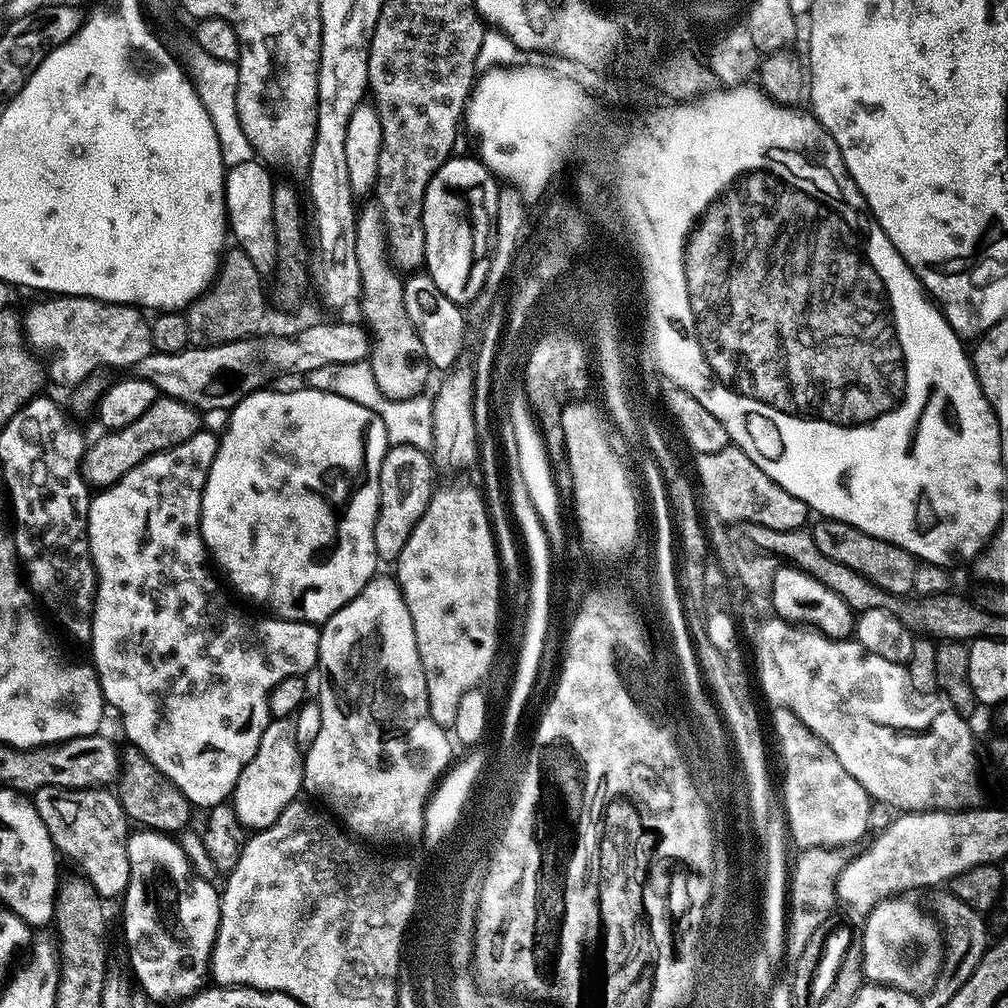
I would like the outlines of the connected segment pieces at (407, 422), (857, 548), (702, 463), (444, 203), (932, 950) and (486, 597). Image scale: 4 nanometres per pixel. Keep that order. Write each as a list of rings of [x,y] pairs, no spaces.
[[[368,360],[358,362],[342,362],[330,366],[318,366],[318,370],[310,370],[306,377],[307,387],[322,390],[330,394],[338,394],[342,398],[350,398],[350,402],[358,402],[358,406],[366,406],[386,426],[389,445],[405,444],[418,450],[428,452],[432,447],[432,400],[421,394],[409,400],[391,400],[378,390],[378,382],[374,382],[374,370]]]
[[[820,518],[811,525],[810,531],[818,550],[826,554],[826,558],[834,558],[834,562],[842,562],[842,566],[850,566],[862,578],[870,578],[874,586],[886,590],[895,596],[907,597],[908,592],[916,584],[916,567],[918,561],[902,546],[894,546],[882,538],[874,538],[874,534],[866,534],[846,522],[838,522],[827,518]]]
[[[729,446],[717,453],[699,453],[695,457],[695,464],[704,479],[712,504],[730,522],[757,523],[770,530],[803,529],[809,523],[810,509],[806,502],[782,490],[782,486],[778,486],[778,482],[774,482],[770,474],[765,474],[760,467],[754,466],[754,462],[750,462],[741,448]]]
[[[458,156],[446,161],[434,178],[430,178],[430,186],[426,186],[422,210],[426,234],[424,262],[426,275],[432,279],[434,286],[438,286],[438,290],[442,290],[442,294],[455,304],[468,306],[476,295],[481,295],[488,273],[498,181],[479,159],[467,160]]]
[[[908,898],[882,900],[863,917],[864,978],[874,984],[916,994],[941,967],[942,937],[937,921],[904,899]]]
[[[440,488],[433,491],[428,508],[418,518],[410,538],[406,538],[406,546],[402,546],[395,561],[394,579],[400,585],[400,593],[406,602],[406,610],[410,610],[410,622],[414,622],[414,642],[418,646],[418,658],[422,658],[422,674],[426,674],[426,694],[430,718],[442,729],[451,729],[454,718],[458,718],[458,702],[462,694],[479,689],[488,678],[488,671],[498,651],[498,633],[502,628],[502,577],[500,575],[500,559],[496,553],[496,539],[492,537],[492,523],[488,521],[488,506],[485,497],[476,488]]]

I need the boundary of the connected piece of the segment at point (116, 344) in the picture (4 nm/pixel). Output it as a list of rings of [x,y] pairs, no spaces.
[[[88,296],[44,298],[23,315],[27,341],[41,353],[53,352],[52,365],[46,368],[49,381],[79,386],[99,368],[131,369],[152,351],[152,326],[141,309],[130,304],[108,304]]]

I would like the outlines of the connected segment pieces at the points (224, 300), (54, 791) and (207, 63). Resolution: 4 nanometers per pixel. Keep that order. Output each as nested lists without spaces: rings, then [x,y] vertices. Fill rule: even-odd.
[[[229,247],[222,257],[220,271],[212,281],[212,287],[186,309],[189,345],[209,348],[257,335],[264,324],[264,296],[266,300],[266,284],[254,262],[246,258],[241,248]]]
[[[101,786],[99,788],[40,788],[34,794],[34,803],[36,805],[36,809],[38,810],[38,814],[42,818],[42,822],[46,822],[46,830],[50,834],[50,838],[52,839],[53,844],[56,845],[57,853],[64,854],[66,852],[68,855],[76,858],[83,866],[81,871],[86,875],[87,879],[91,881],[94,887],[97,888],[97,892],[103,898],[109,898],[109,896],[116,896],[116,898],[123,897],[125,890],[128,888],[128,883],[130,882],[130,858],[128,857],[128,837],[130,835],[130,821],[128,815],[125,814],[123,806],[120,805],[120,797],[117,795],[115,791],[109,790],[107,787]]]
[[[195,44],[189,45],[188,53],[184,58],[184,68],[189,75],[189,80],[195,86],[199,98],[202,99],[202,106],[205,106],[206,112],[210,114],[225,167],[229,168],[255,159],[255,152],[237,116],[237,63],[219,61]]]

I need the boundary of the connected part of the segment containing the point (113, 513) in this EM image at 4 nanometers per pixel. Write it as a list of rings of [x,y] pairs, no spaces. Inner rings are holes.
[[[207,430],[196,432],[194,438],[182,442],[170,450],[155,452],[153,456],[146,458],[138,466],[134,466],[134,470],[130,470],[126,473],[126,475],[124,475],[121,480],[117,481],[116,484],[112,484],[105,487],[103,490],[97,491],[88,502],[88,549],[92,555],[92,565],[96,568],[96,603],[92,606],[92,631],[90,633],[90,639],[92,639],[92,657],[90,657],[90,660],[100,679],[100,689],[104,695],[104,703],[109,709],[116,708],[117,714],[120,715],[121,722],[124,723],[124,732],[128,735],[127,743],[131,745],[131,747],[142,750],[142,754],[146,754],[146,758],[150,758],[150,762],[153,766],[162,774],[166,774],[166,778],[170,778],[174,782],[174,786],[178,786],[178,790],[182,790],[182,794],[186,794],[186,798],[193,806],[197,809],[203,808],[203,810],[209,810],[215,807],[216,804],[223,804],[231,797],[232,791],[236,789],[236,783],[242,774],[242,770],[248,765],[250,758],[254,758],[254,754],[258,750],[258,742],[262,742],[262,734],[266,730],[266,726],[270,719],[268,714],[268,693],[274,690],[274,686],[278,686],[278,682],[282,682],[286,678],[290,678],[291,676],[307,677],[309,675],[308,671],[310,671],[311,668],[315,669],[317,667],[320,658],[320,628],[317,627],[317,625],[308,624],[304,620],[282,620],[279,618],[255,620],[254,617],[247,616],[238,605],[232,604],[231,598],[220,589],[219,582],[212,577],[213,569],[211,567],[208,569],[207,566],[204,565],[204,560],[206,561],[206,549],[204,546],[204,539],[200,533],[202,494],[204,493],[204,487],[206,486],[208,471],[214,462],[214,458],[218,454],[219,445],[220,441],[215,431],[213,433],[207,432]]]

